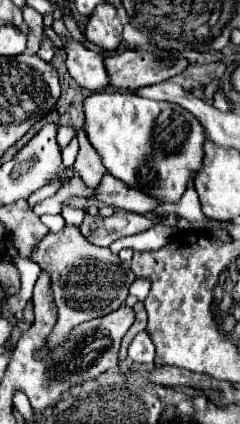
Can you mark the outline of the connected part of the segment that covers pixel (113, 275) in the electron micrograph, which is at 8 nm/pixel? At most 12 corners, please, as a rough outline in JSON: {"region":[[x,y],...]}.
{"region":[[66,224],[36,246],[58,322],[46,354],[74,326],[118,310],[134,272]]}

